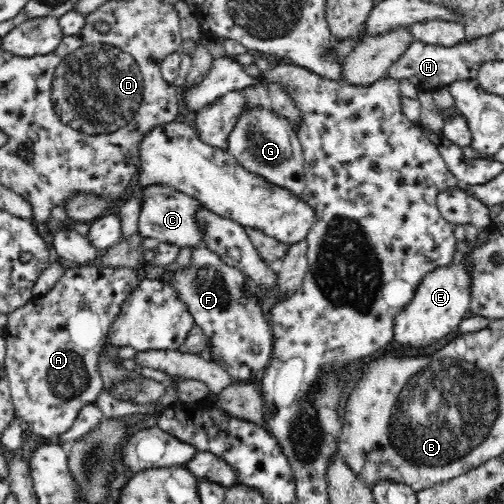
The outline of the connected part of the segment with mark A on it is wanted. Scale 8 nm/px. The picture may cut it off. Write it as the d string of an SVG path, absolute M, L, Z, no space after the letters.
M67 265L52 290L33 296L24 306L7 314L7 324L2 329L6 345L4 371L8 377L15 414L34 435L50 438L64 434L76 420L80 408L94 403L98 398L104 389L98 372L98 356L107 342L111 324L142 278L140 269Z

